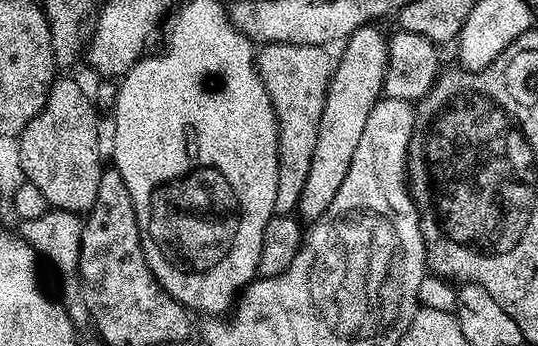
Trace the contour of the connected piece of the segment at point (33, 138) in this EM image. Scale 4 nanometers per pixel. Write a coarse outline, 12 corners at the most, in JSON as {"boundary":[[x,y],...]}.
{"boundary":[[50,84],[17,136],[25,182],[51,208],[94,208],[95,100]]}

